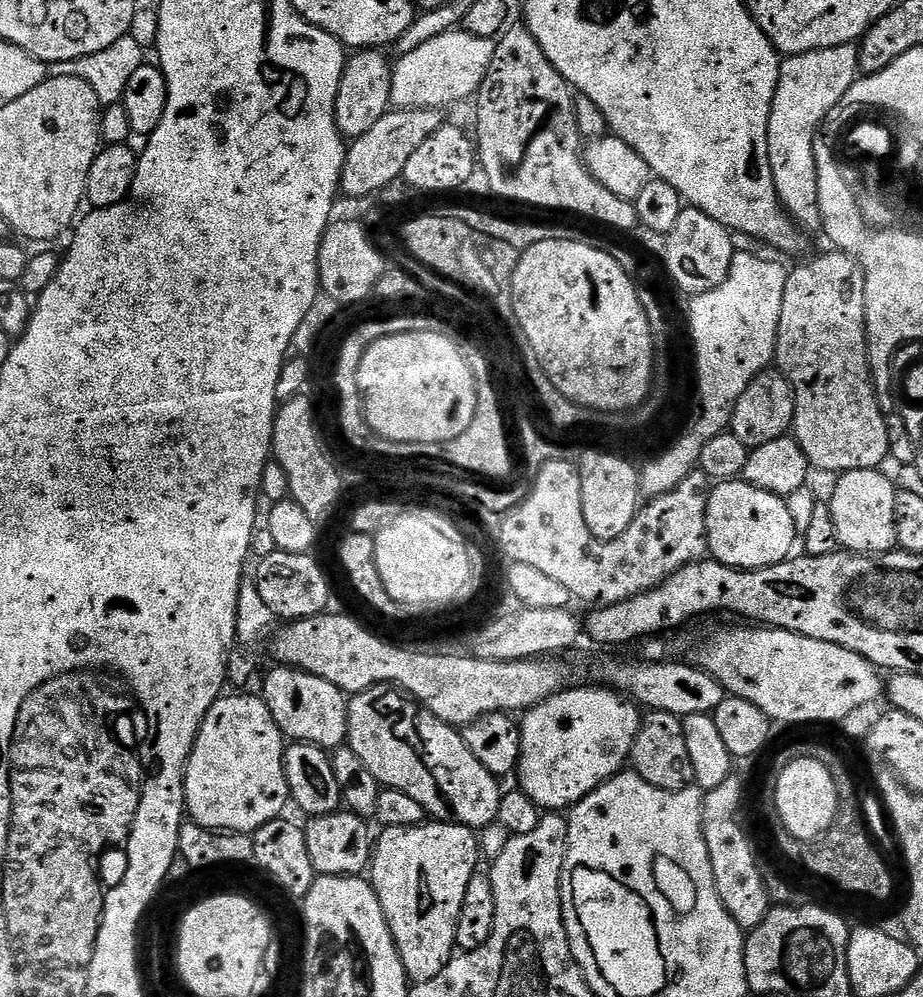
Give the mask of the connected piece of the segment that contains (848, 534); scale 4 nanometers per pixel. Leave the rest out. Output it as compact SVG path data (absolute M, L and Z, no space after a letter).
M867 468L866 470L850 470L849 472L842 472L835 477L835 480L836 480L836 485L834 485L832 488L832 504L830 503L830 528L831 528L831 531L834 533L834 540L835 540L835 532L836 532L836 540L838 543L840 543L837 545L839 545L841 549L847 550L849 552L859 552L861 554L879 554L881 552L893 551L893 549L895 549L898 544L896 539L896 526L895 526L895 496L897 494L898 488L897 488L897 485L894 483L894 480L890 477L884 476L883 471L877 470L875 468Z

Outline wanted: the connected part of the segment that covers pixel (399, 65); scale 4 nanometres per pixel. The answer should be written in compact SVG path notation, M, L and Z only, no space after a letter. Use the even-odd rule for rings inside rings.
M453 30L426 42L426 46L418 46L410 54L399 57L392 68L392 91L390 100L397 109L402 108L435 108L445 110L459 100L475 97L480 91L486 74L492 68L492 59L496 49L496 40L486 37L475 37L463 30Z

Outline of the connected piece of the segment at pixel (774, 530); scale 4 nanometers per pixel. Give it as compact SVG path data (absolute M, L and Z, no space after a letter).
M743 478L717 483L706 506L706 534L711 559L747 570L780 564L793 555L798 533L785 497L762 490Z

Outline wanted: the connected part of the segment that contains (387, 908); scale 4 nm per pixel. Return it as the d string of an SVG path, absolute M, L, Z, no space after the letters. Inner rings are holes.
M425 822L401 828L384 828L380 841L374 844L371 853L370 883L376 891L382 912L387 913L392 941L404 963L404 972L409 981L432 980L452 959L457 951L456 923L462 910L462 902L466 898L466 886L470 886L470 878L478 871L478 836L475 831L461 824L447 822Z

